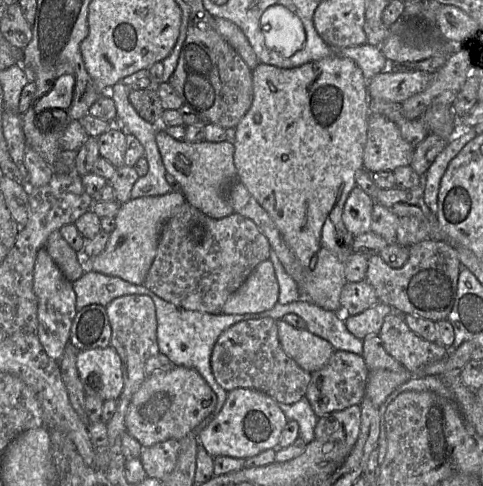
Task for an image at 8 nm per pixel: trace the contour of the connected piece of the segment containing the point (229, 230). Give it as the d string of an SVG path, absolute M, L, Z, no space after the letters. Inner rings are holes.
M185 202L181 209L164 224L157 254L143 285L179 308L223 314L222 308L227 299L245 282L258 264L270 258L271 250L267 237L249 218L233 213L215 219Z

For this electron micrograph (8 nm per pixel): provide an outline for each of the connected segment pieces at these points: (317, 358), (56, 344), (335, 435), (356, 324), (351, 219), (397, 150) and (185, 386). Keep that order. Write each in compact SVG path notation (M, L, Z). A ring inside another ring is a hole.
M283 319L277 320L277 328L284 352L310 373L321 369L335 351L327 340L307 329L295 328Z
M41 248L34 266L33 290L38 302L38 337L46 354L60 361L69 343L70 331L76 315L76 294L72 282L68 281L45 248Z
M352 405L340 411L319 417L315 426L315 439L337 441L354 447L361 424L359 405Z
M378 302L360 314L345 317L345 324L354 336L364 340L369 335L379 334L386 316L393 312L392 306Z
M359 186L350 193L342 210L347 234L342 236L344 246L350 246L356 236L371 231L375 199Z
M370 113L367 128L367 141L364 148L363 165L368 172L393 171L411 165L415 148L407 142L398 126L381 114Z
M174 366L169 371L147 377L133 395L126 415L127 432L143 447L150 447L168 439L181 440L215 409L216 402L216 394L198 371L185 366Z

